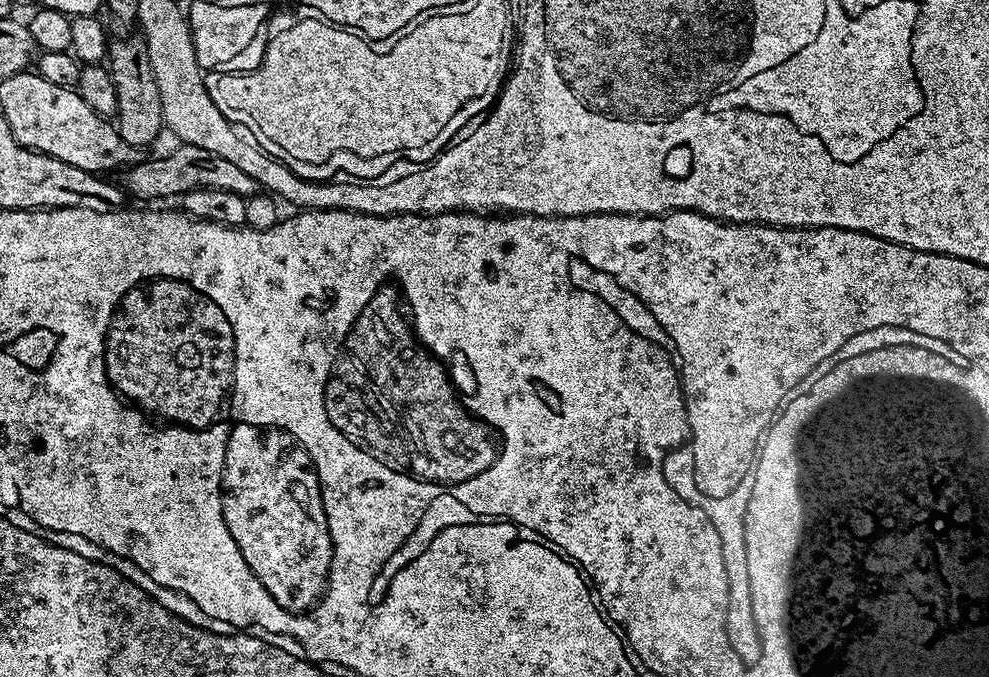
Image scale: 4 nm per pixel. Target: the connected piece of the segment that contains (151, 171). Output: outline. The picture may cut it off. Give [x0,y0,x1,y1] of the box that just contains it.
[122,142,258,202]

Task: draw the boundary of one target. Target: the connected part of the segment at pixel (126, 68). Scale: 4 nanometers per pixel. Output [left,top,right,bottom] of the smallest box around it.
[106,34,166,149]

